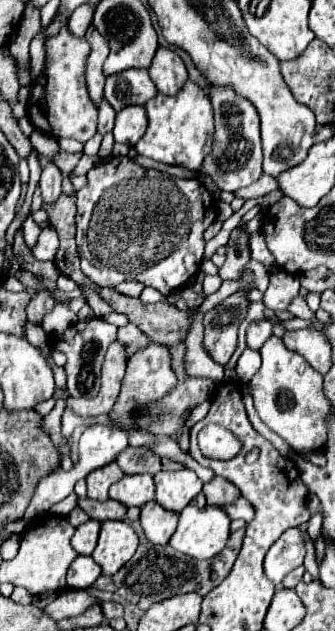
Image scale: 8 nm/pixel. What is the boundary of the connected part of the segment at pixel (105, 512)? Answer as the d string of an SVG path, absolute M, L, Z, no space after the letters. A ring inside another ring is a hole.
M80 498L80 500L78 500L78 506L80 506L90 518L96 518L96 520L100 520L100 522L110 520L110 518L120 518L120 520L124 520L124 518L126 518L126 510L128 510L124 504L114 502L114 500L96 502L96 500L88 500L88 498Z

